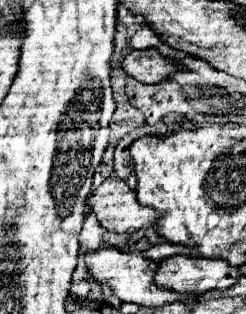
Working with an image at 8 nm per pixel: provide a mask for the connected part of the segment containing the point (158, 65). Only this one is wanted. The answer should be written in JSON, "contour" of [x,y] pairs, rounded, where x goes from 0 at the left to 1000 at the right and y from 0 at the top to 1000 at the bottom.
{"contour":[[[537,159],[496,191],[496,223],[585,268],[634,268],[732,217],[707,191],[667,185],[642,159]]]}

